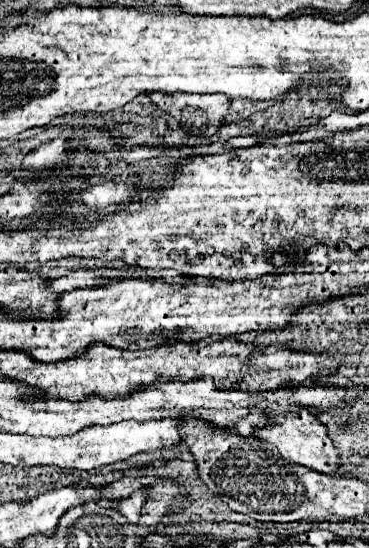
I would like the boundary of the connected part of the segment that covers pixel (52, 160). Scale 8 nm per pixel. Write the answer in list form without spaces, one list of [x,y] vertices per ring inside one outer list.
[[[54,139],[42,147],[38,147],[36,151],[28,153],[24,159],[24,169],[32,169],[32,171],[48,171],[52,167],[56,167],[58,163],[64,163],[68,159],[68,151],[64,149],[64,139]]]

